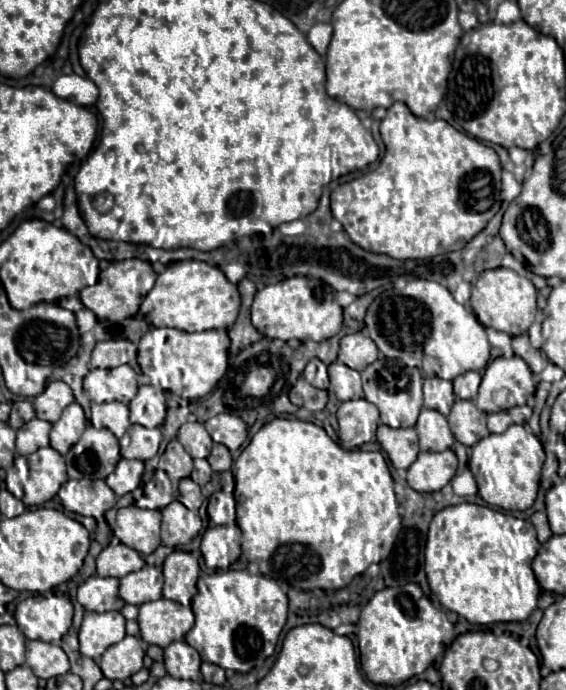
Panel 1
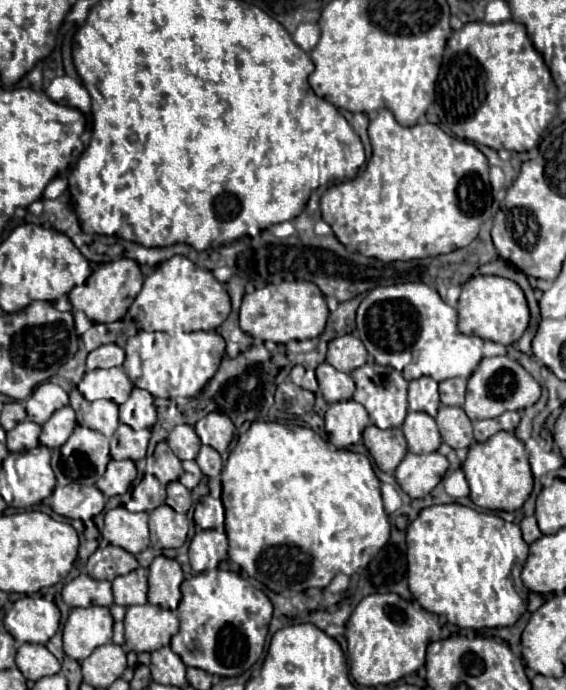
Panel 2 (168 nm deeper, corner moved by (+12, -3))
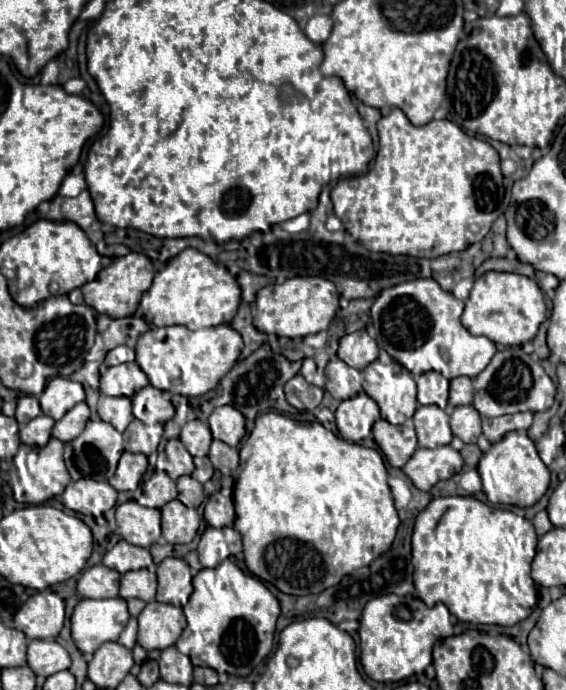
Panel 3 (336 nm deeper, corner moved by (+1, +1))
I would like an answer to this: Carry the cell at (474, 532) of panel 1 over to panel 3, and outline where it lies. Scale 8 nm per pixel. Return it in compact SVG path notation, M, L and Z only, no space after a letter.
M471 496L435 498L415 518L411 548L413 586L417 596L425 604L443 602L449 612L463 622L515 626L537 606L538 589L529 574L537 548L537 534L527 518L521 518L509 510L487 506Z

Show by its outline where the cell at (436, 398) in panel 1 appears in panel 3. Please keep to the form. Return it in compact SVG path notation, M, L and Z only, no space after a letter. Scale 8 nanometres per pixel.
M425 372L417 378L417 400L419 404L435 404L439 408L447 406L449 400L449 380L439 372Z

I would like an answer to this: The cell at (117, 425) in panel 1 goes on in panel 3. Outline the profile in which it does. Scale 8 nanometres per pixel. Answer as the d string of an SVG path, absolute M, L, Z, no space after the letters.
M101 396L97 404L97 412L101 420L113 424L119 432L127 428L127 424L133 420L131 414L131 400L129 398L119 398L119 396Z

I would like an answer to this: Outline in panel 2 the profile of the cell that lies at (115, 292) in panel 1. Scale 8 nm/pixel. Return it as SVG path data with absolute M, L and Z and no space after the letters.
M122 258L116 262L100 264L82 286L76 286L68 294L68 298L74 306L74 310L82 310L92 322L110 324L110 322L120 320L128 312L130 304L142 290L142 282L144 282L144 276L140 272L140 265L130 258Z

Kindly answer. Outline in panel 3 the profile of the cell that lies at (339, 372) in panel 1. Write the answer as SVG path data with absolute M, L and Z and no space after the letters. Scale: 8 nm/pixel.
M339 358L329 360L325 374L327 374L325 390L337 400L347 400L362 391L362 372L348 366Z

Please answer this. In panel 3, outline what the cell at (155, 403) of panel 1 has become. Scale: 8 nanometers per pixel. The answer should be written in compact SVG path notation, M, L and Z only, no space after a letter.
M145 386L131 400L133 400L133 416L147 424L165 424L175 414L173 404L165 400L161 390L153 386Z

